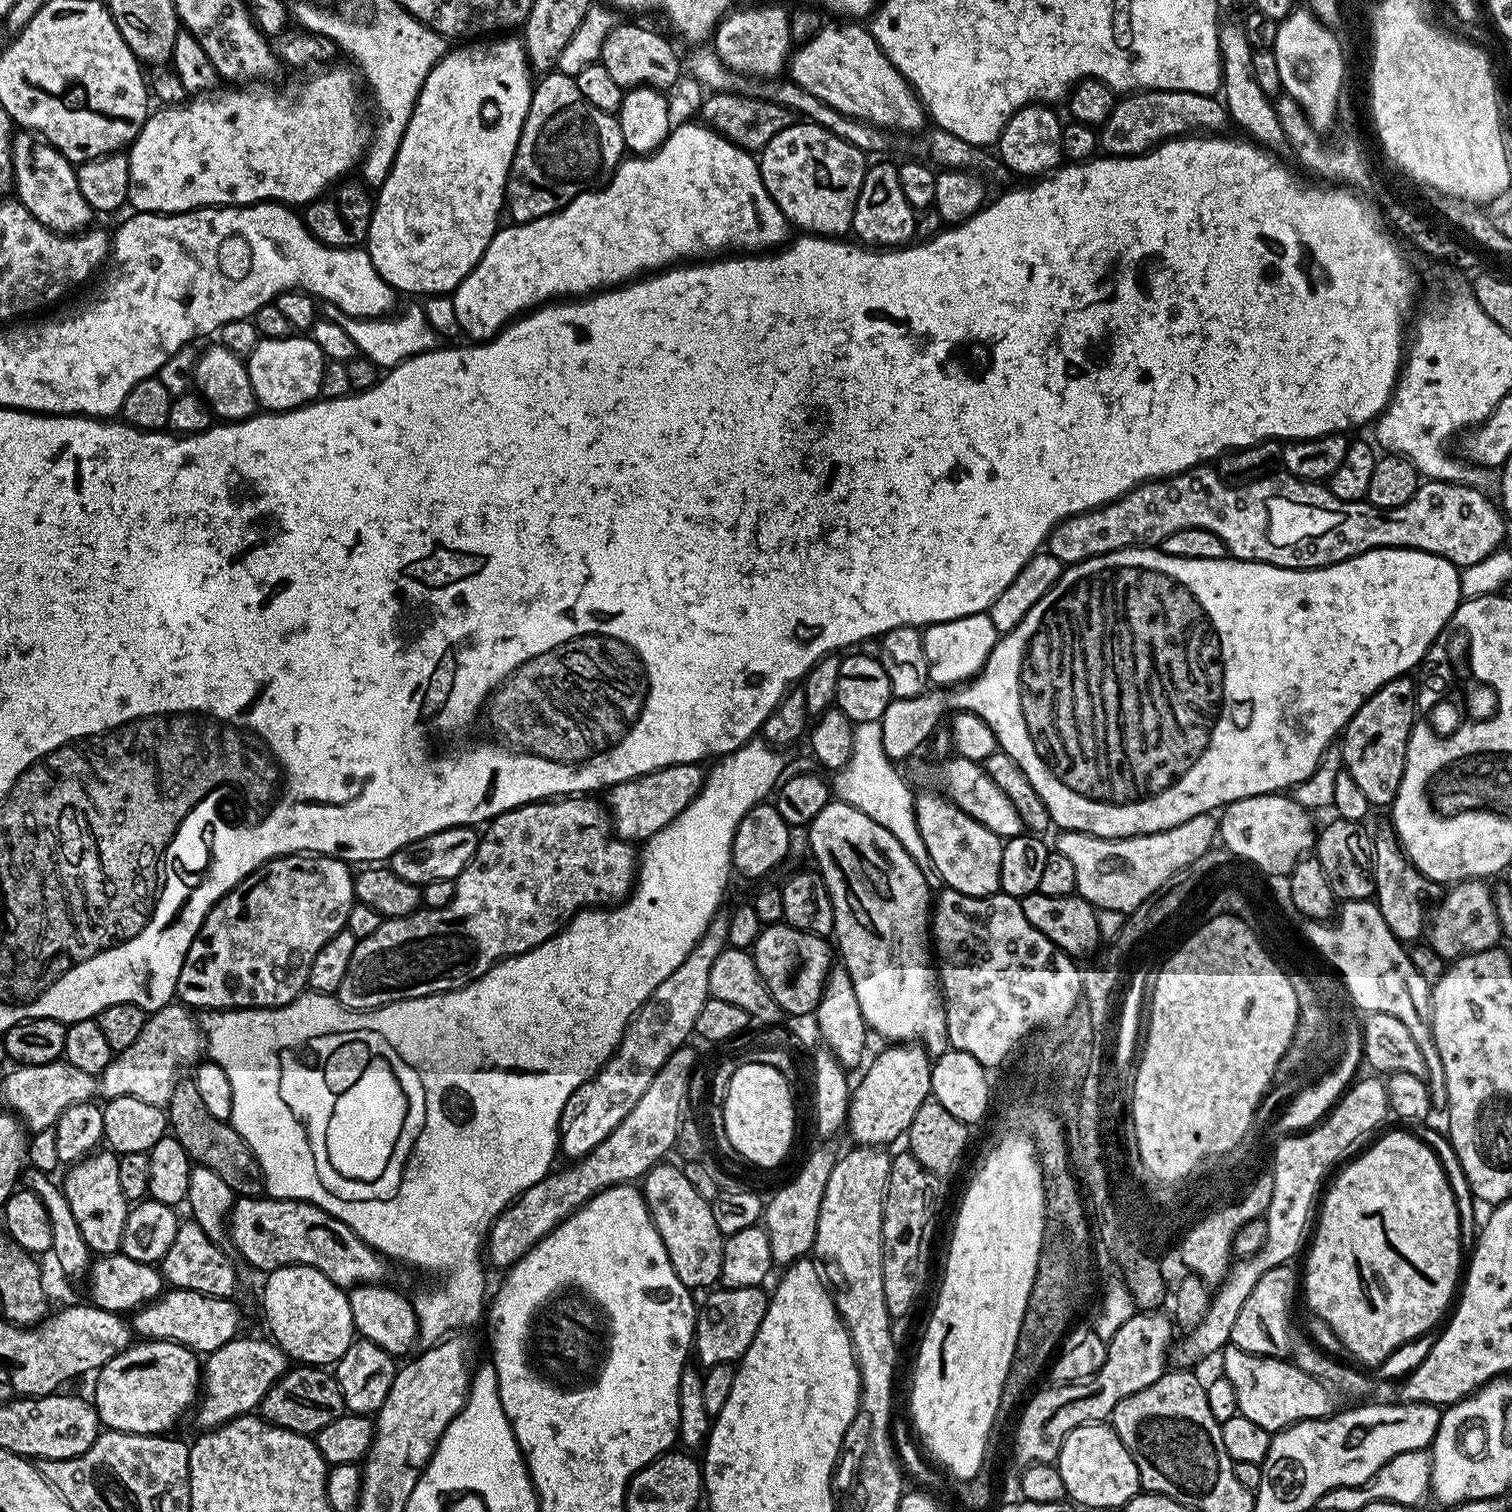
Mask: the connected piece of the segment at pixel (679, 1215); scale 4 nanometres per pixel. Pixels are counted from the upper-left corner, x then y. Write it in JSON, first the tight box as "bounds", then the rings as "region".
{"bounds":[642,1163,726,1290],"region":[[[668,1163],[655,1164],[642,1177],[644,1204],[666,1246],[670,1266],[674,1266],[674,1274],[678,1274],[678,1278],[690,1290],[708,1290],[719,1281],[722,1274],[722,1254],[726,1238],[718,1230],[718,1222],[714,1222],[711,1203],[704,1200],[702,1194],[694,1190],[694,1186],[690,1186],[683,1167],[675,1168]]]}

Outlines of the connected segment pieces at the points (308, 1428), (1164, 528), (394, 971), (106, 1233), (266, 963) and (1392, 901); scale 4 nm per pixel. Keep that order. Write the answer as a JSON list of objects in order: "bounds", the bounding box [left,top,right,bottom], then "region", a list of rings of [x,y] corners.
[{"bounds":[258,1366,345,1434],"region":[[[292,1366],[285,1372],[281,1380],[262,1398],[258,1409],[259,1415],[269,1424],[285,1428],[291,1432],[319,1434],[323,1432],[334,1418],[345,1415],[342,1390],[338,1386],[335,1375],[320,1366]]]},{"bounds":[1046,466,1506,569],"region":[[[1201,466],[1199,468],[1191,468],[1188,472],[1179,472],[1176,476],[1170,476],[1162,480],[1149,480],[1140,484],[1137,488],[1131,488],[1125,496],[1121,496],[1118,500],[1112,500],[1110,503],[1102,505],[1101,508],[1092,508],[1089,512],[1079,512],[1077,516],[1068,517],[1068,519],[1058,524],[1056,529],[1048,535],[1046,550],[1051,556],[1058,558],[1061,565],[1067,566],[1070,564],[1081,564],[1083,560],[1089,560],[1095,556],[1105,556],[1123,548],[1158,546],[1167,536],[1174,534],[1174,530],[1201,528],[1202,530],[1210,530],[1210,534],[1218,534],[1218,538],[1222,538],[1224,551],[1231,559],[1253,560],[1259,564],[1273,564],[1279,568],[1325,568],[1328,564],[1341,564],[1343,560],[1349,560],[1351,556],[1369,552],[1372,548],[1417,548],[1423,552],[1429,552],[1435,556],[1446,558],[1450,563],[1456,565],[1457,568],[1462,569],[1466,566],[1474,566],[1474,562],[1482,562],[1482,558],[1486,558],[1498,551],[1501,545],[1503,545],[1500,543],[1504,540],[1504,523],[1506,523],[1506,520],[1502,515],[1501,509],[1497,505],[1495,508],[1480,493],[1477,487],[1469,484],[1451,484],[1449,480],[1430,480],[1421,483],[1420,489],[1414,494],[1414,498],[1410,498],[1410,502],[1406,502],[1406,506],[1376,508],[1373,504],[1369,504],[1364,500],[1339,500],[1338,498],[1334,498],[1334,494],[1329,492],[1323,483],[1285,478],[1280,474],[1264,476],[1258,482],[1243,484],[1241,488],[1232,488],[1220,479],[1220,473],[1215,467]]]},{"bounds":[334,798,638,1008],"region":[[[596,798],[521,804],[497,816],[484,830],[472,860],[456,875],[456,893],[446,906],[421,907],[402,918],[381,919],[370,938],[356,941],[342,986],[334,993],[343,1008],[384,1008],[399,1000],[464,988],[482,978],[499,960],[520,956],[554,938],[585,908],[623,904],[632,895],[638,871],[637,849],[613,832],[608,809]]]},{"bounds":[62,1150,130,1256],"region":[[[97,1150],[91,1156],[76,1161],[67,1169],[68,1172],[62,1179],[62,1187],[66,1194],[66,1202],[70,1202],[70,1210],[74,1210],[74,1219],[78,1222],[78,1230],[82,1230],[82,1238],[86,1238],[89,1249],[96,1256],[110,1256],[113,1252],[120,1251],[122,1230],[126,1226],[130,1202],[122,1194],[122,1185],[118,1179],[119,1155],[111,1150]]]},{"bounds":[175,854,354,1010],"region":[[[297,854],[280,856],[277,860],[269,860],[263,868],[251,872],[244,880],[239,880],[221,900],[206,914],[186,958],[182,962],[182,970],[178,974],[175,999],[192,1010],[223,1010],[226,1008],[281,1008],[297,1000],[308,988],[308,975],[318,950],[334,938],[334,934],[345,931],[350,906],[354,903],[354,872],[345,861],[336,856],[317,856],[315,854]]]},{"bounds":[1374,822,1426,942],"region":[[[1384,822],[1374,828],[1374,878],[1376,879],[1376,894],[1374,902],[1379,906],[1382,918],[1386,918],[1386,926],[1401,942],[1416,942],[1426,932],[1426,908],[1424,912],[1424,887],[1426,881],[1414,865],[1409,862],[1400,847],[1400,839],[1392,829],[1391,823]]]}]

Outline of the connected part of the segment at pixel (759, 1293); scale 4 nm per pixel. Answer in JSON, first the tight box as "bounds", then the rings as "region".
{"bounds":[694,1287,769,1369],"region":[[[763,1287],[759,1288],[726,1288],[720,1292],[712,1290],[698,1304],[696,1314],[696,1335],[694,1337],[694,1356],[705,1369],[715,1364],[726,1364],[739,1361],[740,1357],[754,1342],[758,1330],[762,1326],[762,1318],[768,1313],[769,1293]]]}

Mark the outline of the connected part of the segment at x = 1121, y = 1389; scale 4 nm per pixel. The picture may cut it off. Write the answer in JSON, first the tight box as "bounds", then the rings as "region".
{"bounds":[1079,1310,1174,1422],"region":[[[1160,1310],[1137,1311],[1122,1327],[1117,1330],[1112,1340],[1107,1342],[1108,1357],[1106,1362],[1096,1371],[1096,1375],[1087,1381],[1088,1389],[1084,1392],[1084,1409],[1079,1419],[1084,1422],[1104,1422],[1111,1417],[1114,1406],[1122,1402],[1122,1398],[1130,1398],[1138,1390],[1146,1390],[1166,1371],[1166,1357],[1173,1343],[1174,1324]]]}

